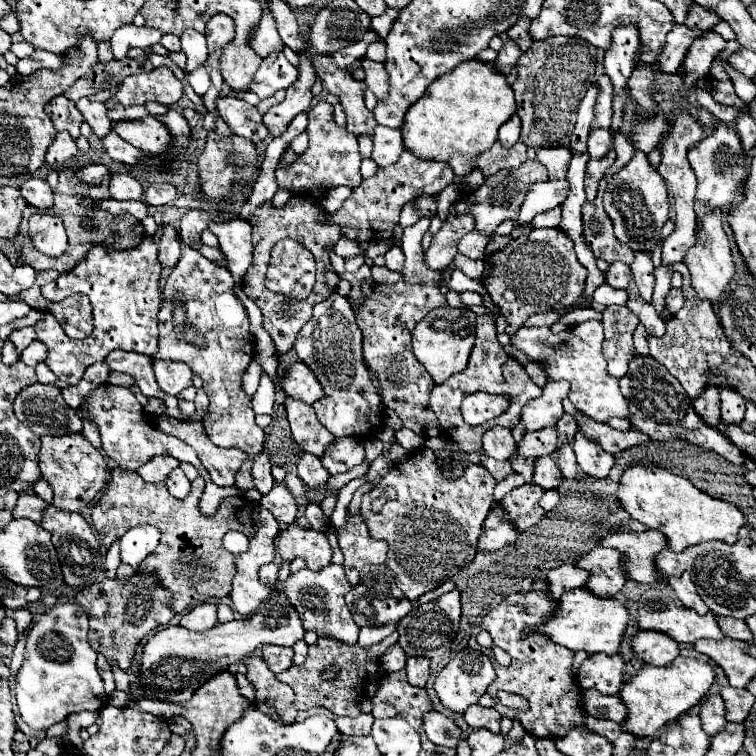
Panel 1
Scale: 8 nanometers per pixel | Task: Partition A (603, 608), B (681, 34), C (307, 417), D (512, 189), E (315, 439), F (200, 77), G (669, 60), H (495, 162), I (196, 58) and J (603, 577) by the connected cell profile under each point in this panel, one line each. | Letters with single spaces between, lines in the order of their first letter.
A
B G
C E
D
F
H
I
J

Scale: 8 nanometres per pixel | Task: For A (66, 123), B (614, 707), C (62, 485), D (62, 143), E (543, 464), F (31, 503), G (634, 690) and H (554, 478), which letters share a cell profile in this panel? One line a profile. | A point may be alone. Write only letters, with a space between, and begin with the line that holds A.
A
B
C
D
E H
F
G

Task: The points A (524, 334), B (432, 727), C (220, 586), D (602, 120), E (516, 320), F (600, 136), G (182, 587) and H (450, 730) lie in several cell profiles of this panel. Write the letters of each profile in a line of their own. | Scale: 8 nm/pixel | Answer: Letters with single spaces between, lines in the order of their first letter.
A
B H
C G
D
E
F

